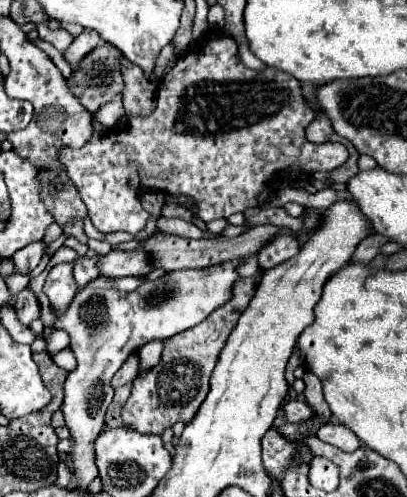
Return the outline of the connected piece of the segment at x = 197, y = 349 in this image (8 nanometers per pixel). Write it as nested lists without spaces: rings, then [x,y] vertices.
[[[253,277],[239,279],[233,289],[233,299],[227,305],[213,311],[213,315],[205,319],[203,323],[199,323],[197,327],[177,333],[165,341],[165,349],[163,349],[159,365],[139,375],[133,381],[131,397],[121,409],[121,419],[127,429],[137,429],[139,433],[161,435],[173,423],[177,421],[189,423],[193,419],[199,405],[205,401],[209,393],[209,377],[215,367],[215,361],[229,333],[237,325],[241,313],[247,309],[253,293],[255,293],[255,279]]]

